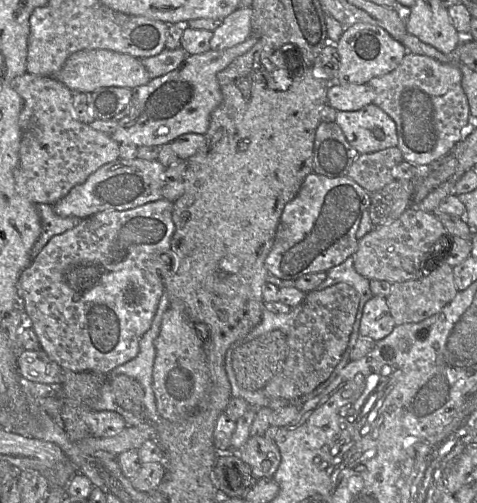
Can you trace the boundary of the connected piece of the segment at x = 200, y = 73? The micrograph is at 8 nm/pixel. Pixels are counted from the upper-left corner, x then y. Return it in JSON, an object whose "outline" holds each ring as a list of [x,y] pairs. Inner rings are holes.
{"outline":[[[251,36],[243,43],[226,49],[191,54],[177,69],[165,75],[153,77],[148,83],[133,89],[131,102],[126,112],[117,119],[118,127],[109,135],[119,144],[131,144],[137,147],[161,146],[187,133],[205,135],[209,127],[211,113],[222,100],[217,74],[225,69],[235,58],[249,51],[256,41],[256,37]]]}

